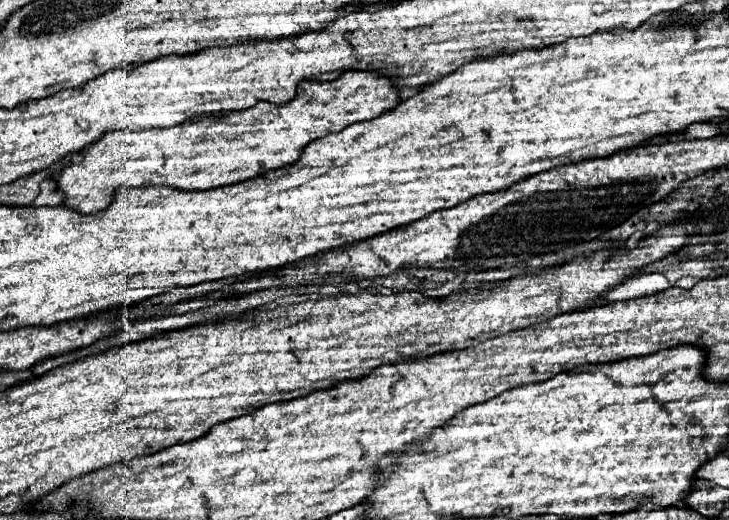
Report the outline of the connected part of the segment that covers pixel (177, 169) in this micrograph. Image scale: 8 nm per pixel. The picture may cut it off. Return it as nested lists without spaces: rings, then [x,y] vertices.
[[[350,71],[342,73],[340,79],[332,83],[316,83],[304,81],[298,87],[298,93],[292,101],[284,105],[274,105],[260,101],[244,111],[230,111],[214,115],[202,115],[196,121],[186,121],[182,125],[174,125],[170,129],[146,129],[146,131],[110,131],[102,139],[98,139],[86,151],[82,163],[68,165],[58,177],[58,189],[64,193],[64,205],[80,211],[80,213],[96,213],[106,209],[112,203],[114,191],[118,187],[142,187],[142,185],[172,185],[182,191],[206,191],[216,189],[240,181],[254,179],[266,171],[280,169],[292,165],[300,159],[302,149],[314,139],[326,137],[330,133],[338,133],[344,127],[370,121],[380,117],[382,113],[392,111],[400,103],[398,87],[380,73],[368,71]]]

